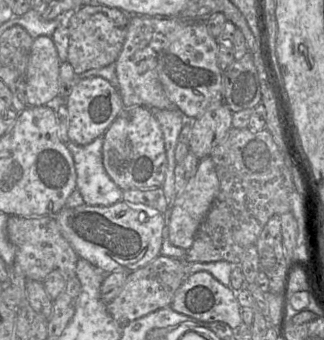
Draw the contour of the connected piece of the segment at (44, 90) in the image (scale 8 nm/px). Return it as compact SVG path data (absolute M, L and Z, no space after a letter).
M51 36L35 38L26 69L25 99L28 106L46 105L60 94L60 64Z

